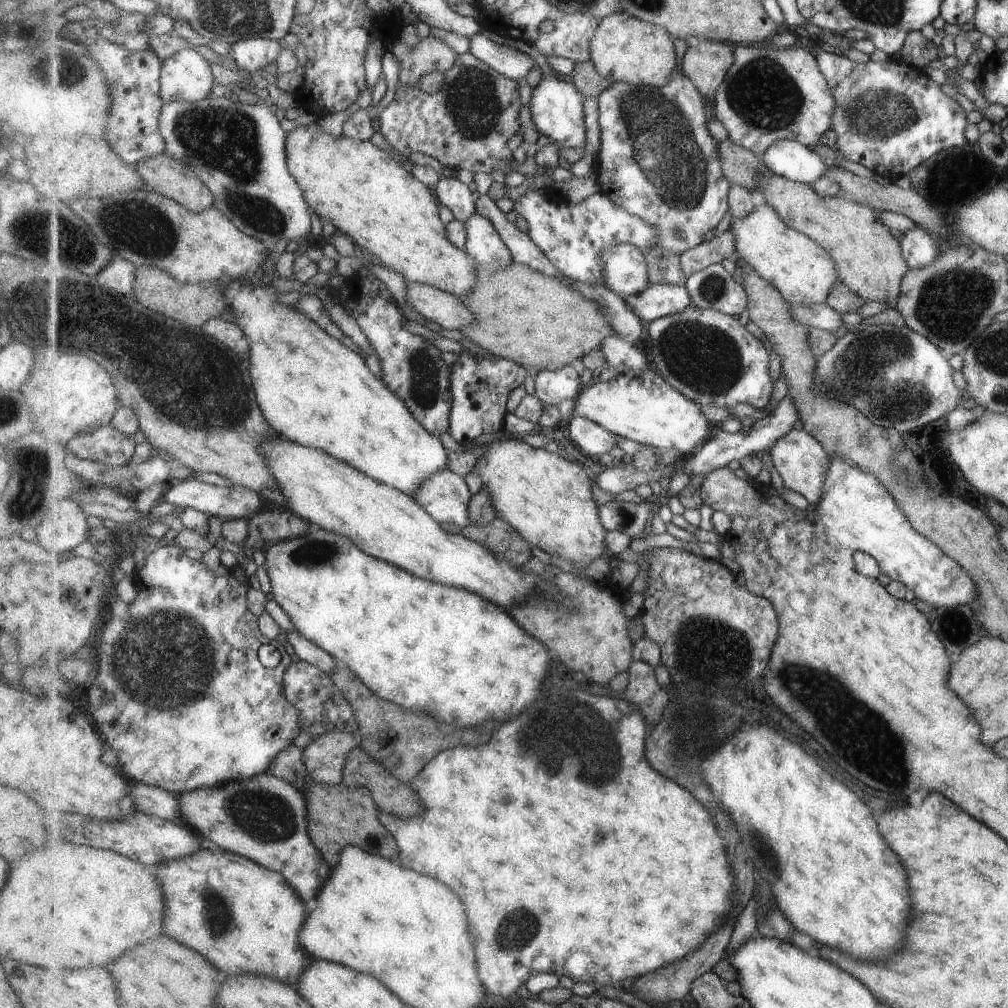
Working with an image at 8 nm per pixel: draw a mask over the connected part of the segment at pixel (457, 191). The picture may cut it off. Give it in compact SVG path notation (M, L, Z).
M441 177L434 192L440 204L447 206L455 218L463 222L478 212L472 185L464 184L456 178Z

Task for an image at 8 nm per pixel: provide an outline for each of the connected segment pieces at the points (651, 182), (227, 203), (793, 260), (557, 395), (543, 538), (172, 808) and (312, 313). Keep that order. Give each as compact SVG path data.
M682 66L676 74L671 76L670 81L661 88L655 89L652 86L614 83L598 96L597 106L601 141L599 151L597 152L598 160L595 170L600 186L599 191L608 195L617 206L628 210L635 216L644 218L649 224L656 227L659 236L657 246L662 249L670 250L678 255L682 255L685 251L700 245L704 241L703 236L705 236L709 230L715 230L715 228L721 224L721 220L725 218L725 214L729 213L729 190L731 190L733 184L724 173L718 143L715 142L715 138L711 136L711 132L709 132L709 128L707 128L707 114L705 114L707 108L705 108L705 106L708 104L706 100L706 96L697 88L693 79L690 79L684 73Z
M217 97L217 98L204 98L203 100L197 102L187 102L187 101L173 101L170 103L164 103L162 106L162 113L160 116L160 133L164 136L166 147L165 152L183 161L187 166L190 166L198 175L199 178L211 189L211 192L215 195L214 206L217 207L239 230L242 230L245 234L252 236L253 238L259 239L261 242L264 242L266 246L270 249L275 248L275 244L279 240L286 241L299 238L299 236L307 236L310 238L311 232L311 210L309 203L304 195L304 190L301 188L300 182L297 182L297 179L291 174L288 165L288 150L286 149L286 140L287 133L283 130L280 118L277 112L271 110L270 104L268 101L265 102L256 102L254 105L250 103L239 103L231 102L229 98Z
M765 202L757 204L745 218L732 218L729 228L736 238L737 255L743 258L763 278L773 283L790 303L804 305L824 303L833 285L839 281L836 260L829 254L829 251L809 238L808 234L789 226L772 204Z
M571 363L557 370L537 371L535 396L547 406L559 404L561 400L579 396L585 385L581 382L580 364Z
M510 435L491 442L484 453L478 451L477 453L479 458L469 474L477 475L482 481L481 488L488 489L498 516L517 529L533 546L537 546L549 555L557 554L572 563L579 563L581 571L595 558L607 552L605 535L608 530L602 523L600 507L597 507L593 500L591 482L594 476L577 460L569 461L561 457L558 452L552 453L533 448L527 442L521 441L521 437L516 438Z
M132 782L129 796L132 796L137 810L145 814L169 820L175 820L181 814L179 794L163 787Z
M302 294L295 308L303 311L312 319L315 319L329 334L350 346L354 351L359 353L358 344L343 332L343 329L333 320L323 301L317 295Z

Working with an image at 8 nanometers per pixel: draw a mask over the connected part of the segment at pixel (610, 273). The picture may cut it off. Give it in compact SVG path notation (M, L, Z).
M621 243L601 251L606 286L626 298L642 293L650 284L647 253L638 246Z

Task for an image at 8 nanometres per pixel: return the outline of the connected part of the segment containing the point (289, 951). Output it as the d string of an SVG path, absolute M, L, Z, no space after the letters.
M203 847L188 857L162 862L156 871L166 896L165 934L205 954L219 970L227 974L269 974L272 979L291 985L298 982L305 969L312 965L313 956L299 944L299 930L307 920L305 904L277 871L263 868L237 853L221 851L219 847Z

